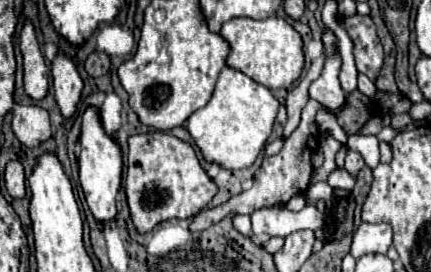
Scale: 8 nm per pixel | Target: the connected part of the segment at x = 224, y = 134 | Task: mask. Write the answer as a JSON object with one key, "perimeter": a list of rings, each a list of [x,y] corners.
{"perimeter":[[[226,65],[218,77],[212,99],[188,117],[186,129],[194,137],[206,161],[218,163],[226,169],[244,169],[250,167],[264,149],[272,133],[276,113],[278,99],[270,93],[268,87]]]}

